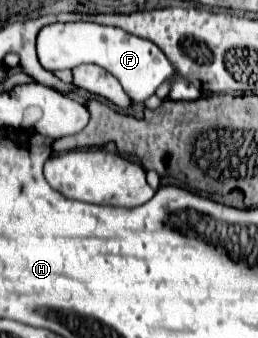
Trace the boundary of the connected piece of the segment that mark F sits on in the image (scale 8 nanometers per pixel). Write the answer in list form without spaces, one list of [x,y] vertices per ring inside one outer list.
[[[65,22],[65,24],[49,24],[45,26],[37,36],[37,58],[39,64],[45,70],[63,70],[73,68],[79,64],[97,64],[111,72],[127,90],[129,98],[133,102],[145,102],[149,96],[155,94],[155,90],[163,84],[171,84],[169,98],[171,100],[193,100],[201,94],[189,80],[185,80],[175,66],[169,62],[169,58],[163,54],[163,50],[139,36],[131,36],[121,28],[103,26],[95,22]]]

